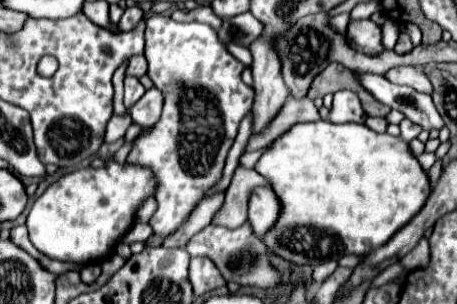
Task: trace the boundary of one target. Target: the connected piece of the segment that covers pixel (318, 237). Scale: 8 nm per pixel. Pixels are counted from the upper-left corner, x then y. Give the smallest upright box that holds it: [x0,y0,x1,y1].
[255,123,429,265]

